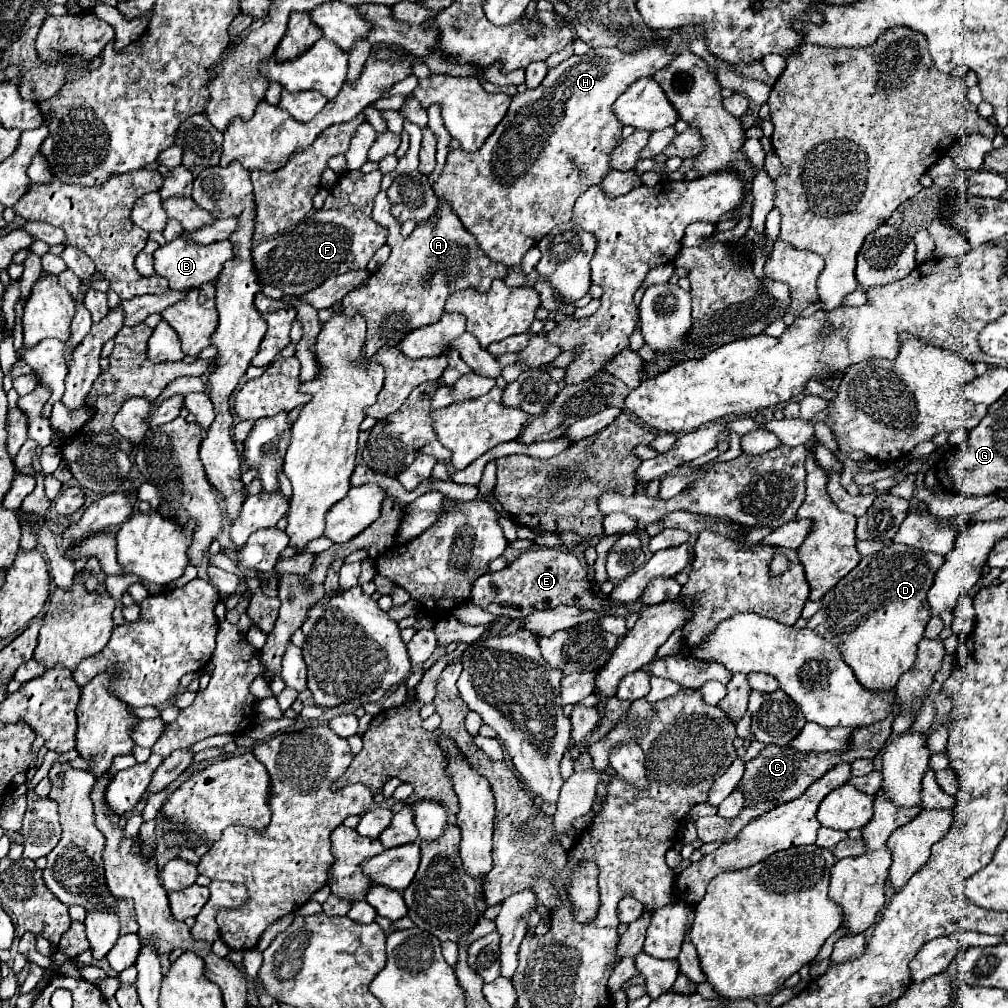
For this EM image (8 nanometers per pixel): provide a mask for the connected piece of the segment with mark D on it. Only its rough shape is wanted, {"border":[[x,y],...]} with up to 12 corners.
{"border":[[892,543],[808,627],[864,689],[894,689],[930,621],[944,557]]}

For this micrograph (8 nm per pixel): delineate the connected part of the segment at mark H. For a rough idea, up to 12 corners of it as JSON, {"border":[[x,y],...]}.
{"border":[[688,49],[552,67],[432,185],[508,267],[570,221],[622,141],[614,101]]}

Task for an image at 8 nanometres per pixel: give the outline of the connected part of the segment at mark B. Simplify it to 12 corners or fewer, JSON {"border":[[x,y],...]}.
{"border":[[182,237],[156,251],[156,275],[188,291],[214,281],[232,243],[198,247]]}

